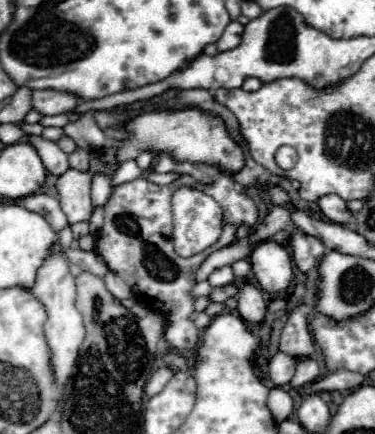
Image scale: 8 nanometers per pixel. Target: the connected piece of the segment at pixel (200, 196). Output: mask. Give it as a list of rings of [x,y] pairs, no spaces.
[[[181,187],[173,195],[173,223],[175,223],[175,231],[173,231],[175,251],[181,257],[191,257],[211,247],[219,239],[223,225],[223,211],[213,197],[191,187]]]

